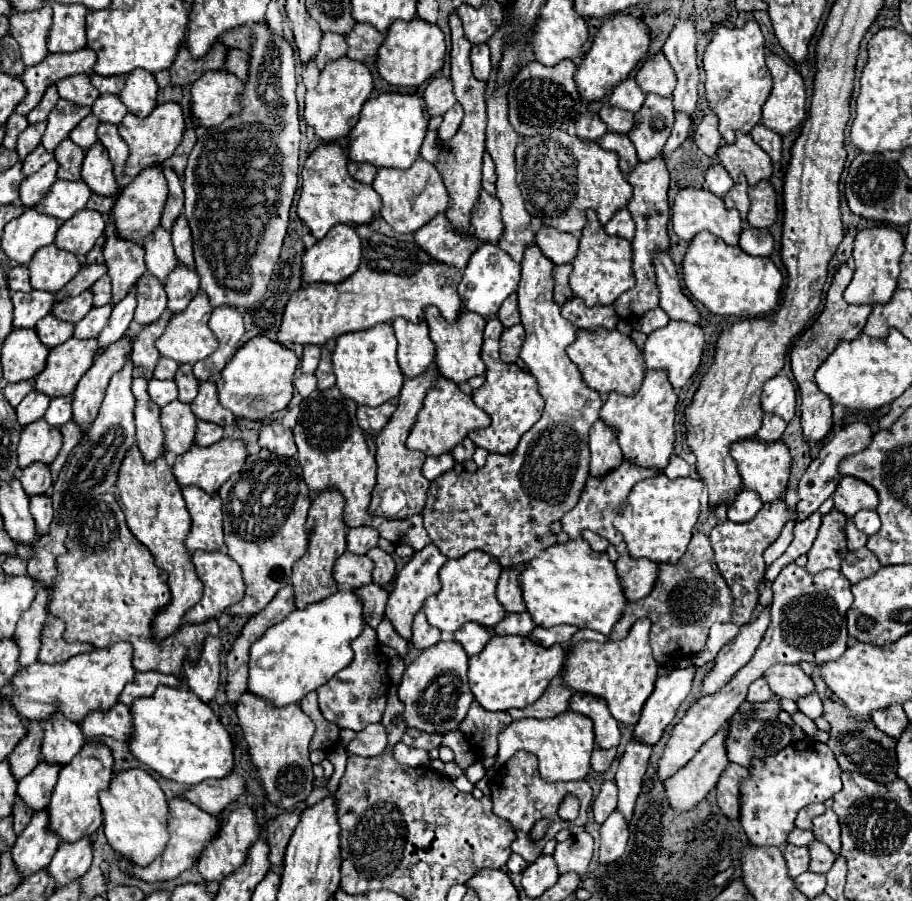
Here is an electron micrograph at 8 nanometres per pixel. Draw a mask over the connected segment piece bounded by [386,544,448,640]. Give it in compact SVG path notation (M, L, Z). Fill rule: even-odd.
M426 546L420 552L414 552L412 560L400 570L400 574L396 576L394 582L394 590L390 592L388 598L388 606L386 606L386 618L392 622L394 630L410 640L412 638L412 620L416 616L416 612L424 606L424 600L432 594L436 594L440 590L440 580L438 580L438 570L446 564L448 558L444 558L444 554L440 554L440 550L436 550L436 546Z

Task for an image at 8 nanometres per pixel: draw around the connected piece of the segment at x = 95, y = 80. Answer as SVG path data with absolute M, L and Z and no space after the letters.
M92 74L92 86L100 92L100 94L120 94L126 82L126 76L100 76L100 74Z

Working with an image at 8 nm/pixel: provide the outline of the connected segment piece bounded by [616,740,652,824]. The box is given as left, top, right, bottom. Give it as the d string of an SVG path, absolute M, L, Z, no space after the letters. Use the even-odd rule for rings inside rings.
M630 740L630 744L626 746L626 752L618 764L616 784L620 788L620 796L618 796L616 810L624 816L626 824L630 824L630 820L632 820L632 810L634 810L636 798L642 788L642 778L644 778L648 760L650 760L650 750L652 748Z

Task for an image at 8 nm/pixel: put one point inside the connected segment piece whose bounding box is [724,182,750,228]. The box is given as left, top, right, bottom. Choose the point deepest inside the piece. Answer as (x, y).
(737, 198)

